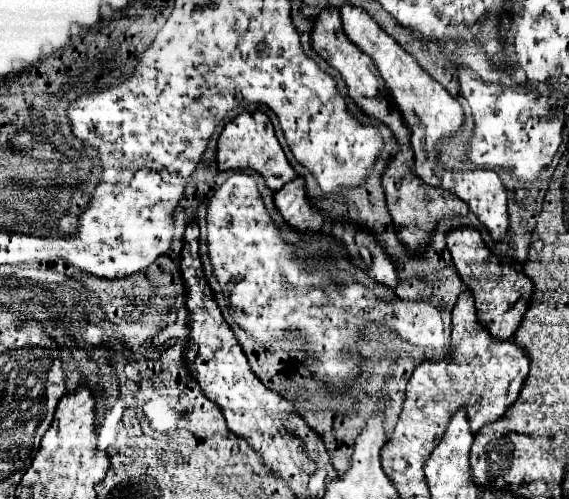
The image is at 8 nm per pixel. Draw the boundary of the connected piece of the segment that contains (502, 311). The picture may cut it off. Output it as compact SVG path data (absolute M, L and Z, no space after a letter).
M460 228L456 232L450 232L446 240L448 240L448 250L452 254L454 266L462 282L474 296L474 302L476 302L474 306L476 306L480 324L488 330L492 338L500 342L510 340L516 334L522 322L522 316L530 306L532 290L534 290L532 280L526 278L520 264L512 264L508 258L490 254L490 250L484 246L480 234L474 228Z

